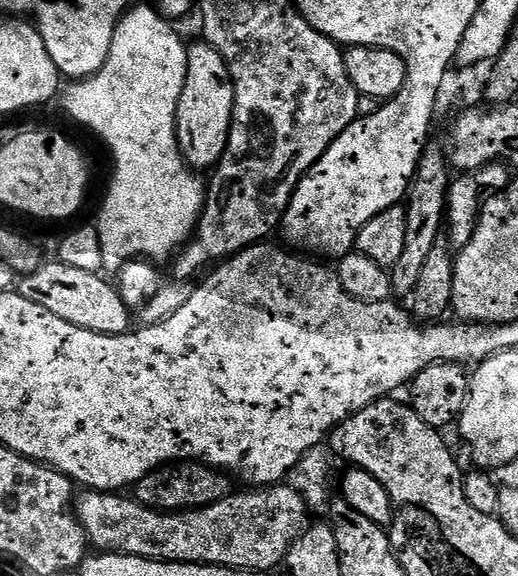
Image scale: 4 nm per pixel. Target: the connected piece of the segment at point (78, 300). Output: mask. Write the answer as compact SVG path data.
M59 259L41 264L30 274L21 276L18 281L18 292L22 299L30 299L30 303L38 303L38 307L46 307L58 319L66 319L66 323L74 323L74 327L82 327L86 331L94 331L102 335L122 335L133 328L133 310L122 299L119 288L112 285L99 272L80 271L66 266Z

